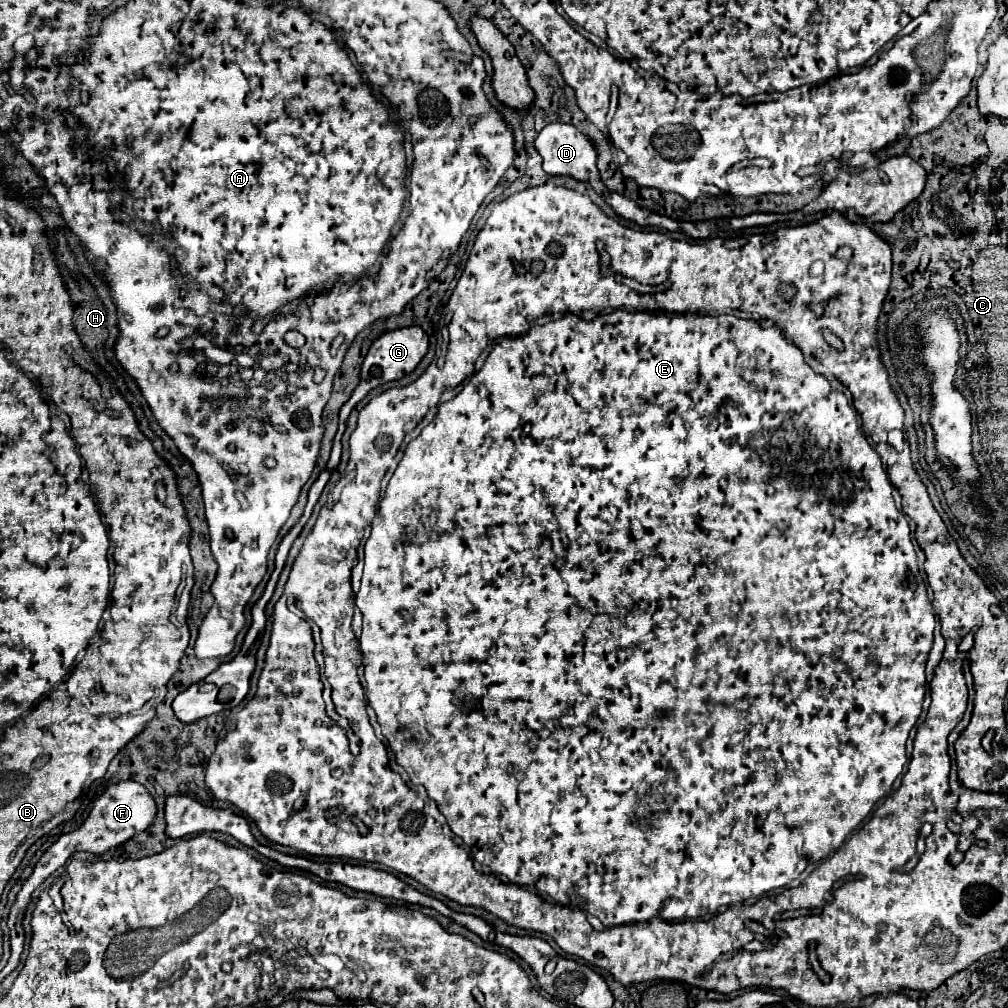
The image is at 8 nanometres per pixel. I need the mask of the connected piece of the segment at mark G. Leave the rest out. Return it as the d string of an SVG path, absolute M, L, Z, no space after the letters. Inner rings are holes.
M404 327L380 335L362 367L382 367L383 383L402 379L412 373L428 351L428 335L422 327Z

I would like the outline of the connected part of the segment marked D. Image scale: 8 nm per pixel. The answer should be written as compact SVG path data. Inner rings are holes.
M566 123L546 125L536 137L536 151L542 155L544 171L548 175L568 175L576 181L590 183L600 195L606 193L606 187L600 181L600 173L596 169L596 149L592 141L588 141L588 137L584 137L578 129L574 129L574 125L566 125Z

